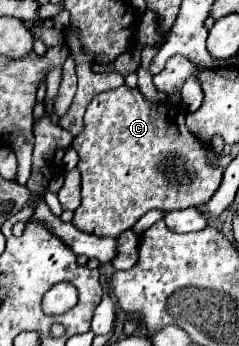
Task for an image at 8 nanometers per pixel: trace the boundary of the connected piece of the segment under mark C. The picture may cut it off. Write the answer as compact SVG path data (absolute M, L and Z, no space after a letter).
M126 85L104 91L92 99L84 115L84 131L74 137L72 147L80 155L78 169L82 173L82 205L74 211L72 225L96 237L118 237L130 229L150 209L186 209L200 207L216 193L222 181L222 169L206 163L208 145L198 141L184 123L184 109L178 105L152 107L138 89Z

